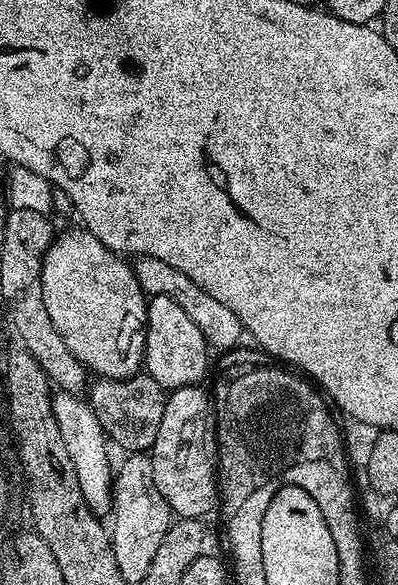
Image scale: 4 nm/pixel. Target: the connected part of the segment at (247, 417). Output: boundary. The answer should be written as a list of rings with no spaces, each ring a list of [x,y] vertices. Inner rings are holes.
[[[235,348],[226,350],[222,357],[219,378],[215,381],[215,389],[213,388],[217,489],[227,489],[227,497],[235,497],[235,505],[239,505],[239,497],[243,497],[243,493],[253,495],[257,487],[270,486],[275,476],[278,478],[297,463],[328,461],[331,465],[344,464],[343,441],[339,438],[339,425],[335,422],[336,414],[329,408],[324,394],[310,380],[286,368],[283,370],[260,367],[247,373],[238,373],[235,370]],[[235,481],[239,481],[239,489],[235,489]]]

